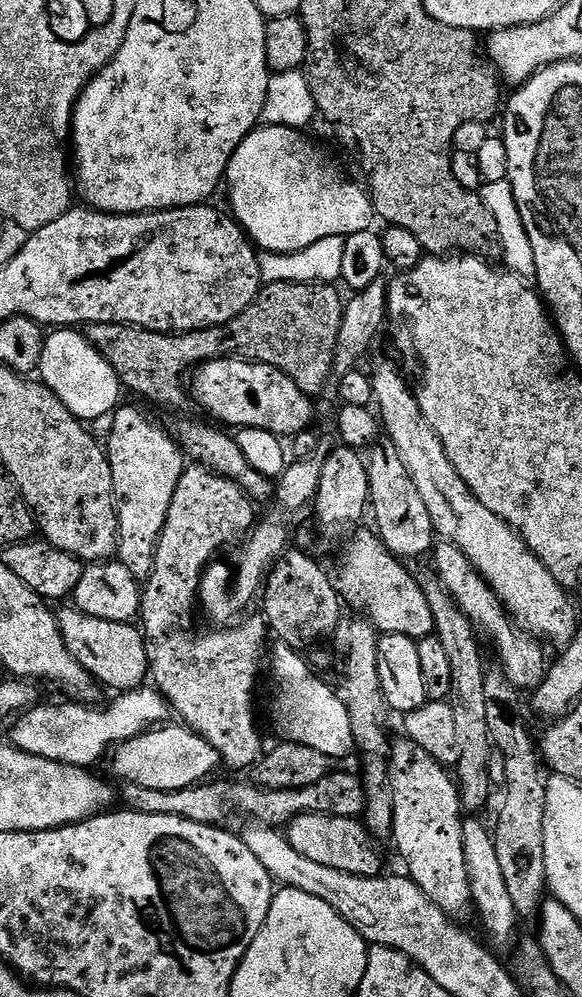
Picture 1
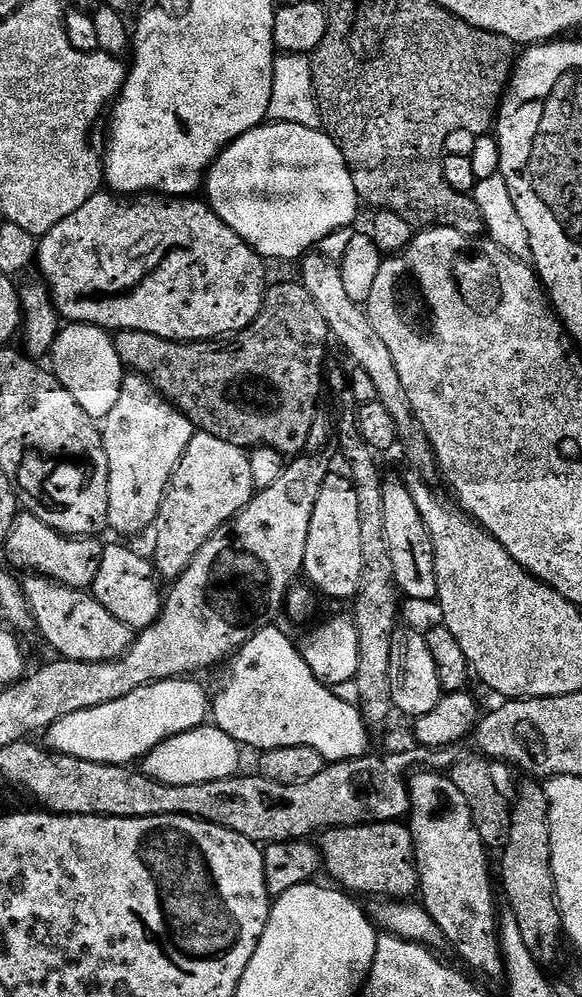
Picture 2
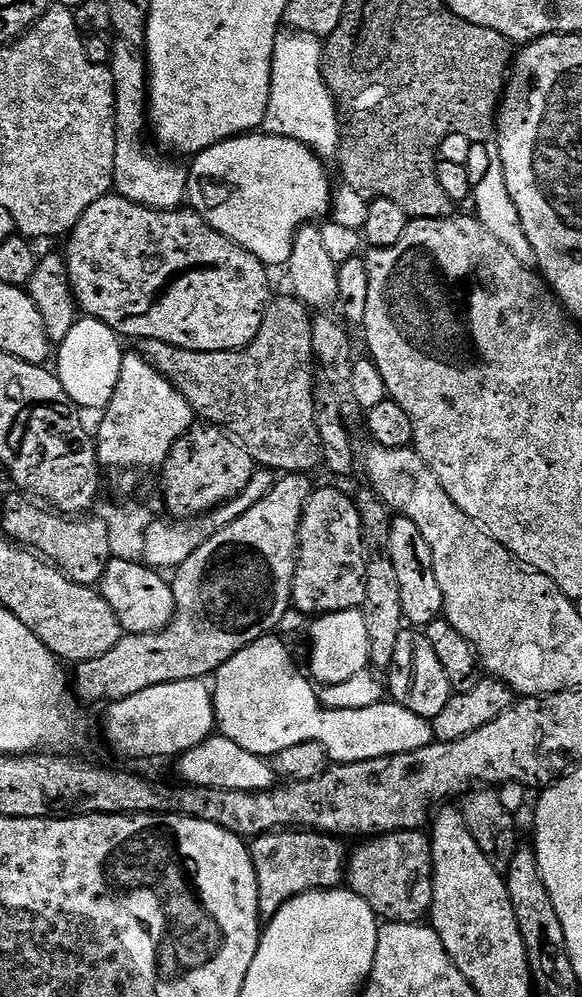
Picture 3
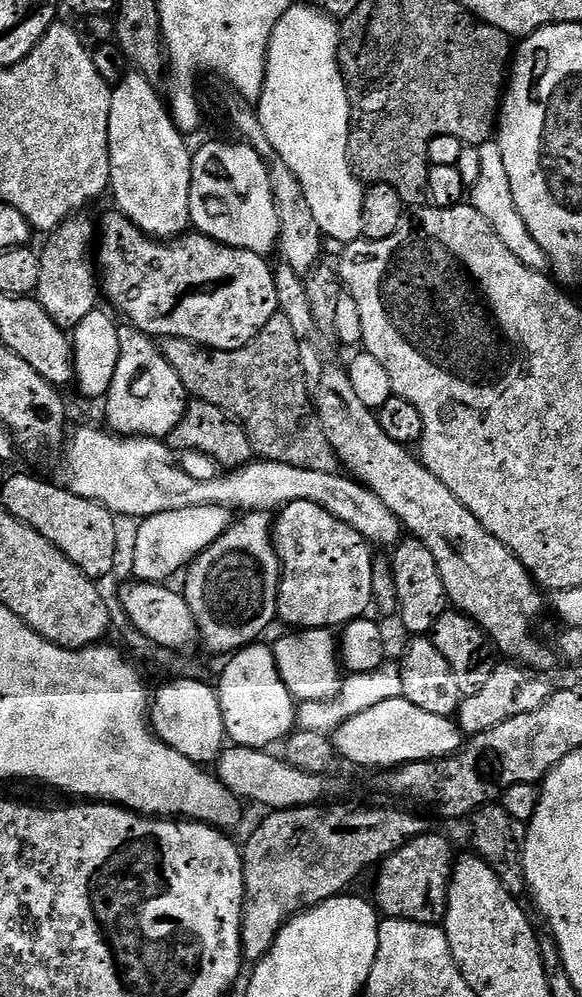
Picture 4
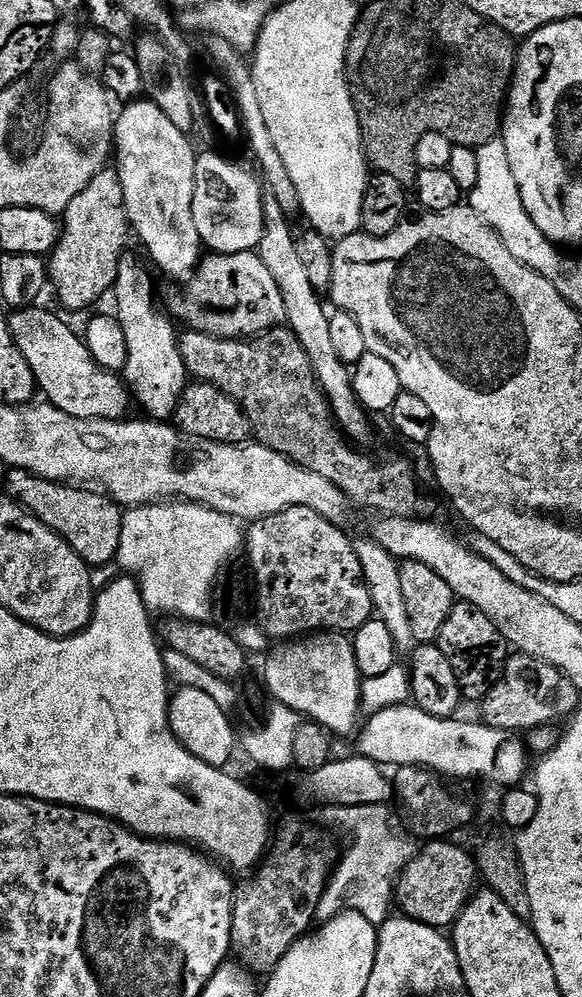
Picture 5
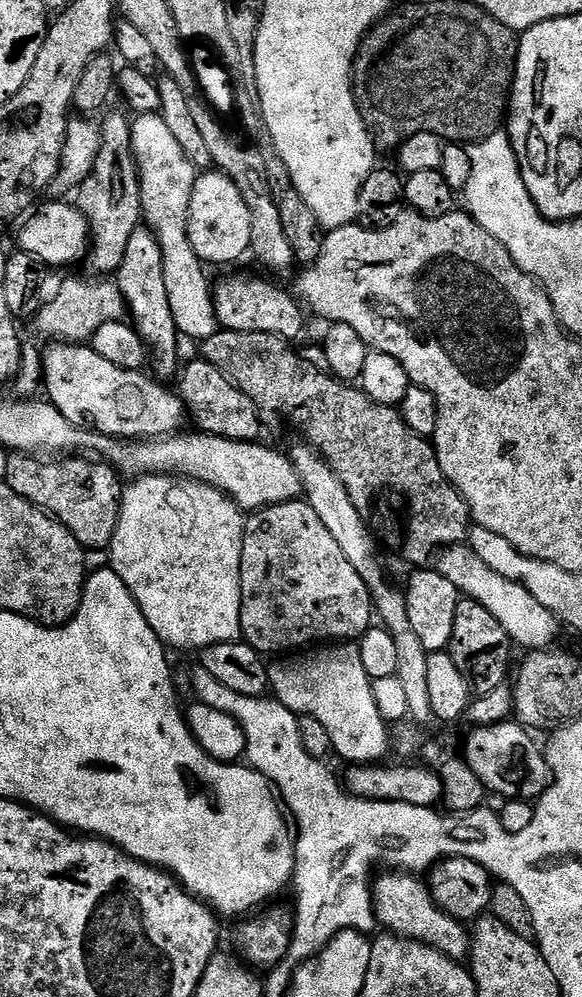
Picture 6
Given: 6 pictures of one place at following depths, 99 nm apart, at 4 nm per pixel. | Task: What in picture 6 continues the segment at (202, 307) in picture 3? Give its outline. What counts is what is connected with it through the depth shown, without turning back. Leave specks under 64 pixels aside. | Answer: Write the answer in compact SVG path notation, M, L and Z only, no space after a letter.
M228 276L225 280L215 281L214 299L219 327L229 332L273 332L284 340L296 342L304 332L305 309L293 293L292 296L264 280L247 280L244 276Z

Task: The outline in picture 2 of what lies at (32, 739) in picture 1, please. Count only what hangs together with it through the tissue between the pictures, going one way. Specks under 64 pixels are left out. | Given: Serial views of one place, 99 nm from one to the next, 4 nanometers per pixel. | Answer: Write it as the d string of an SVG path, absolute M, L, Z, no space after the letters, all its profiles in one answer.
M195 679L153 680L134 690L134 694L118 698L118 702L78 710L78 714L66 714L66 718L58 718L58 722L46 729L47 747L53 752L99 764L128 766L143 761L154 746L172 736L199 728L209 719L210 696L204 693L202 685L192 680Z

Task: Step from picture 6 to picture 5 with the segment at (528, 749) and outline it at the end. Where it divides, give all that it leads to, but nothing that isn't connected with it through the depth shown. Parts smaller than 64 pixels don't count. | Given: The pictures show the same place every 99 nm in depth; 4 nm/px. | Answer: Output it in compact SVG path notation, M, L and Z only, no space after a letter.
M412 702L390 706L363 721L358 732L359 755L381 766L404 764L400 766L427 768L437 774L449 772L452 776L481 776L492 784L501 784L504 790L523 785L530 759L525 741L515 732L503 732L483 722L471 724L460 719L443 720L431 716Z

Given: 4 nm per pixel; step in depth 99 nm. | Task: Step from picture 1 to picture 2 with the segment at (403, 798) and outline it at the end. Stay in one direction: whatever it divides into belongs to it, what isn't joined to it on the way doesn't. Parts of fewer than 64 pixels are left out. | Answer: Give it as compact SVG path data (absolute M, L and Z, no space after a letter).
M420 770L408 780L408 797L412 800L410 827L412 841L416 847L416 869L420 879L418 896L422 901L422 907L428 911L430 918L434 918L446 944L448 940L449 946L474 971L481 972L484 976L503 977L504 959L500 954L498 907L496 908L498 892L494 887L493 869L492 872L488 869L490 852L485 848L478 830L474 830L474 822L470 818L470 806L466 806L466 798L462 798L462 790L458 790L458 786L454 786L451 775L443 771Z

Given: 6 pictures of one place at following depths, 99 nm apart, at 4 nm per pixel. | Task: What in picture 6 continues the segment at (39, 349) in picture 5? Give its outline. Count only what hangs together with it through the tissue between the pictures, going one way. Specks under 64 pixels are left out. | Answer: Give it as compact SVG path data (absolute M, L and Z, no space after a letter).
M52 342L43 349L44 362L43 391L49 404L53 404L75 428L86 428L99 436L114 436L118 440L159 440L166 436L177 435L186 424L184 403L175 391L168 389L167 383L147 376L147 371L126 370L114 366L114 362L106 362L102 354L98 354L87 343L66 344Z

